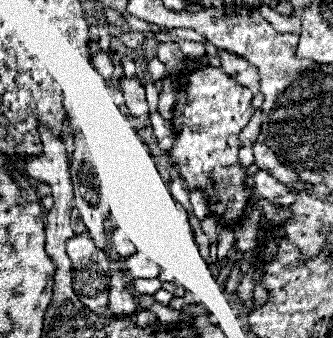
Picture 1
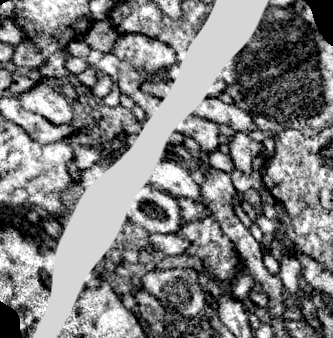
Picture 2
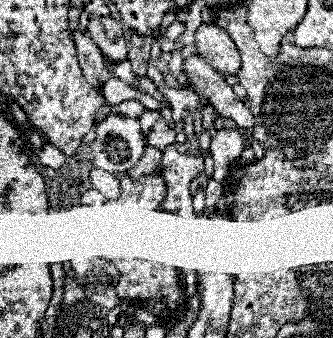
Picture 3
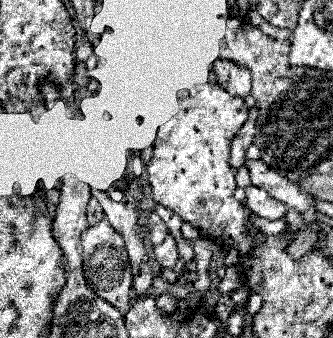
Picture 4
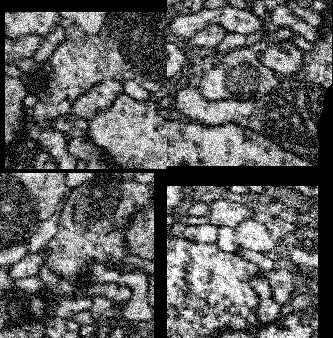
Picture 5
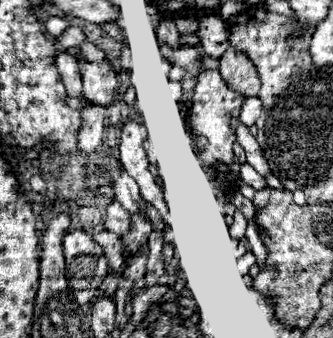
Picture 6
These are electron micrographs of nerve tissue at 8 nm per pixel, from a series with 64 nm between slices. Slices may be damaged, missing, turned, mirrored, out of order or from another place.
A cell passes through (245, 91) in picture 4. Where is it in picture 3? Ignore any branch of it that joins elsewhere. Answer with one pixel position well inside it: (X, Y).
(215, 44)

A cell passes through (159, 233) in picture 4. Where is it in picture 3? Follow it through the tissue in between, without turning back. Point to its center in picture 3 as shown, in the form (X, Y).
(104, 182)

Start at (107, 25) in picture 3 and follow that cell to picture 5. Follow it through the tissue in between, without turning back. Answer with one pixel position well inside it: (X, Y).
(224, 212)

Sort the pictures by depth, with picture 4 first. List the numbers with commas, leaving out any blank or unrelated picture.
4, 1, 5, 6, 2, 3

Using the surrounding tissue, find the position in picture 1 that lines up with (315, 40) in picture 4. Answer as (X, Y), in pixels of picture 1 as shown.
(320, 36)

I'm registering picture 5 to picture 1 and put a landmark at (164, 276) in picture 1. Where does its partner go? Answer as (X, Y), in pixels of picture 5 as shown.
(261, 8)

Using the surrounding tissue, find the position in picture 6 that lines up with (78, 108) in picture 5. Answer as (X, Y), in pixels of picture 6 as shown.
(233, 55)

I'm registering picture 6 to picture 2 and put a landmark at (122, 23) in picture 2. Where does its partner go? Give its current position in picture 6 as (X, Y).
(240, 34)

